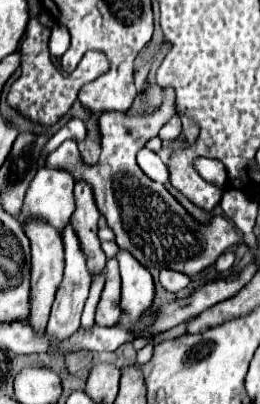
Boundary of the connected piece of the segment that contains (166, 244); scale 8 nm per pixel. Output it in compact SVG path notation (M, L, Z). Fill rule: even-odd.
M168 87L163 91L165 100L150 116L126 116L122 112L102 114L102 154L98 164L80 166L80 152L76 142L66 140L46 158L46 166L66 170L74 176L74 180L84 180L92 186L96 206L100 214L106 216L108 226L114 230L116 244L138 258L142 266L148 270L170 268L194 276L212 266L216 258L232 244L238 244L238 236L234 226L222 216L214 216L208 224L196 222L194 216L188 214L188 210L166 190L164 184L146 178L146 174L140 170L136 154L150 138L158 136L160 128L176 114L174 89Z

